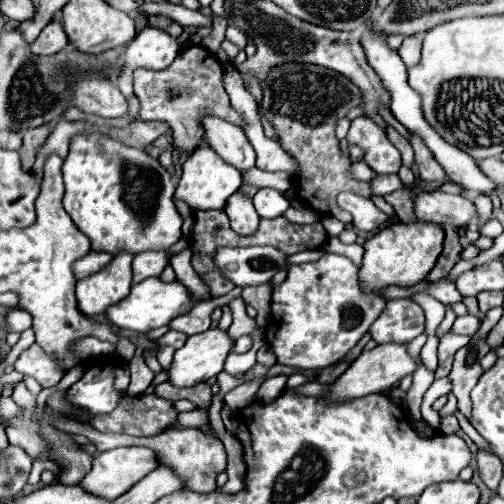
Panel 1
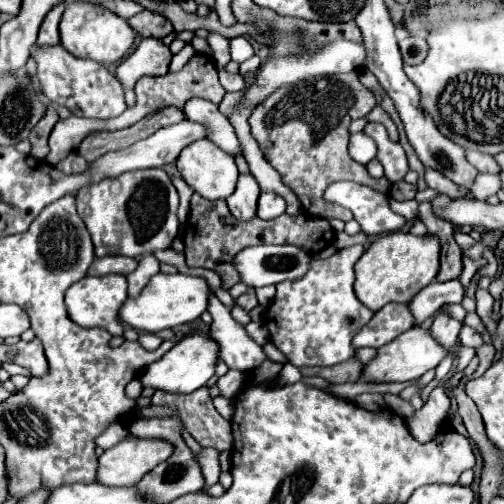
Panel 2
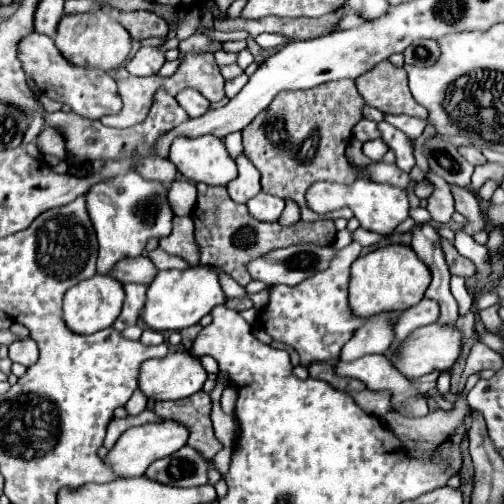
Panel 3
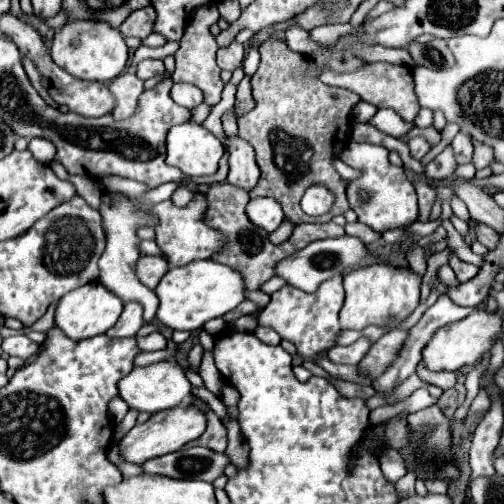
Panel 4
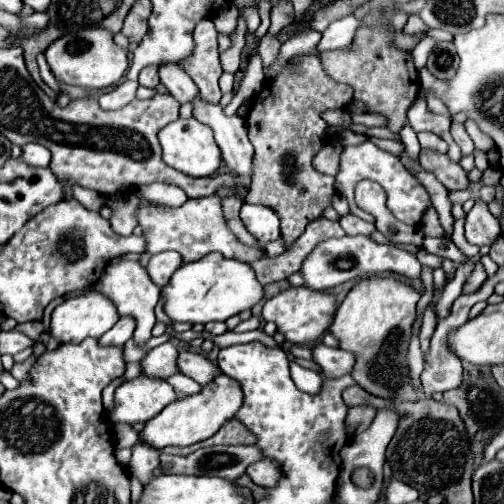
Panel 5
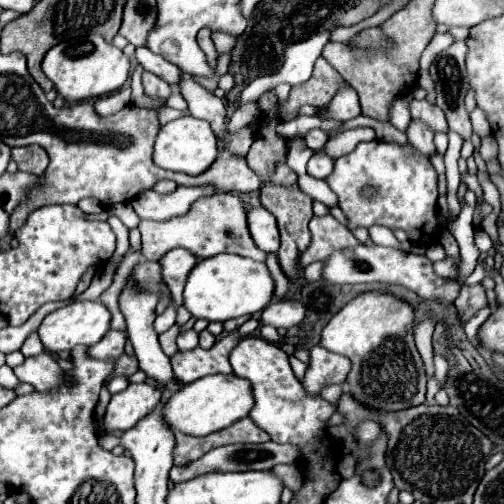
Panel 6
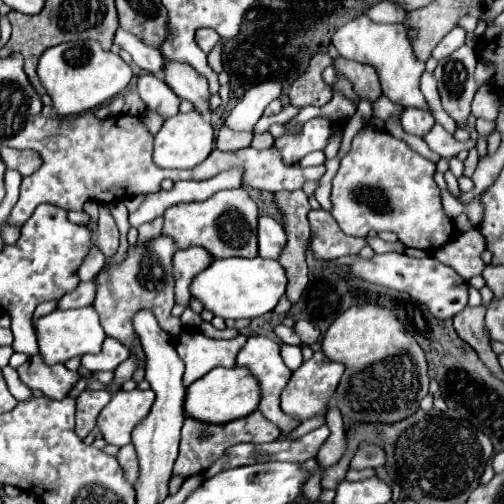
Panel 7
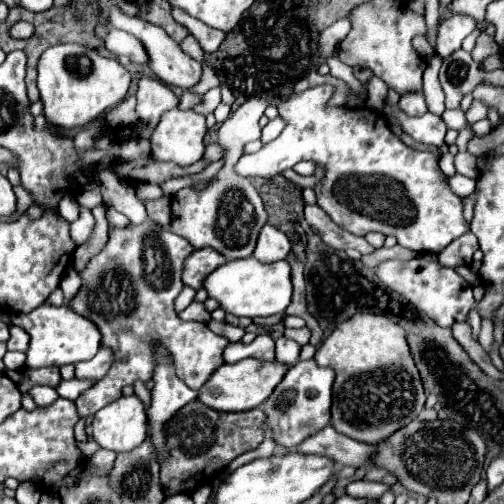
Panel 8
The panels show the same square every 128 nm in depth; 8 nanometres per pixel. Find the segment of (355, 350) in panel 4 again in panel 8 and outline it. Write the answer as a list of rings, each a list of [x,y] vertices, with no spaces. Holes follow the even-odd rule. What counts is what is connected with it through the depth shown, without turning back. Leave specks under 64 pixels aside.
[[[314,360],[294,364],[282,382],[274,388],[266,400],[266,432],[270,432],[276,444],[286,448],[296,448],[304,438],[316,434],[330,422],[330,404],[332,404],[332,384],[336,374],[332,368],[320,368]]]

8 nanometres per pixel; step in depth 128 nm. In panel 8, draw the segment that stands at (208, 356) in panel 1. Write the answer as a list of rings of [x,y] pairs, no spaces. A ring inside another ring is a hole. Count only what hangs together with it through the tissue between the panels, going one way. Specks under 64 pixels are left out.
[[[132,394],[132,396],[120,396],[116,402],[104,406],[102,410],[98,410],[94,414],[94,420],[92,420],[92,428],[94,428],[94,440],[102,446],[102,448],[108,448],[108,450],[114,450],[114,452],[128,452],[136,446],[140,446],[144,440],[146,440],[146,408],[144,408],[144,402]]]

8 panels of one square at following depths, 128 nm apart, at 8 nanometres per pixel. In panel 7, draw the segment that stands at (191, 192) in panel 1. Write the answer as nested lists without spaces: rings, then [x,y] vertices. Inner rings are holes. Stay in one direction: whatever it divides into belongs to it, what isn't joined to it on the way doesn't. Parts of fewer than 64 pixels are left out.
[[[188,112],[188,114],[176,114],[168,118],[162,126],[162,130],[154,136],[154,162],[160,168],[182,168],[182,170],[192,170],[200,162],[204,162],[210,152],[214,150],[214,132],[210,122],[198,112]]]

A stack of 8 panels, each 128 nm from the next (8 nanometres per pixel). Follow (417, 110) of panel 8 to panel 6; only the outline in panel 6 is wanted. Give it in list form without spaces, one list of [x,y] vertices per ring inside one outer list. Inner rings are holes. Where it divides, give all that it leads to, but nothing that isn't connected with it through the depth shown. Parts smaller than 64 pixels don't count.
[[[412,120],[412,124],[410,124],[410,128],[408,128],[408,142],[420,152],[420,154],[424,154],[426,158],[432,158],[434,154],[438,154],[436,152],[436,146],[434,146],[434,134],[432,134],[432,130],[428,128],[428,126],[424,126],[422,122],[416,122],[416,120]]]

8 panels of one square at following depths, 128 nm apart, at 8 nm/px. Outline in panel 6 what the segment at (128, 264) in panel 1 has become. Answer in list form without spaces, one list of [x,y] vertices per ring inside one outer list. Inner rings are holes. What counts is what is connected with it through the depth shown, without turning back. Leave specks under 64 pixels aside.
[[[76,300],[68,306],[54,310],[52,314],[48,314],[38,328],[38,336],[40,336],[42,344],[52,352],[72,350],[78,344],[94,346],[110,330],[110,320],[112,320],[112,314],[100,300]]]

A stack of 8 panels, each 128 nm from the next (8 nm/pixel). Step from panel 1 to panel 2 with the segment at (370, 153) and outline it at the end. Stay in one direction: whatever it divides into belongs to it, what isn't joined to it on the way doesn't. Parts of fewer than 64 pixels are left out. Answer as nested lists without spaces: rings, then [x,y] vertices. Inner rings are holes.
[[[368,122],[364,126],[364,134],[370,136],[378,146],[376,160],[384,166],[384,176],[390,182],[400,182],[404,178],[404,174],[408,172],[408,162],[406,162],[404,148],[396,142],[390,142],[390,138],[386,134],[386,128],[382,124]]]

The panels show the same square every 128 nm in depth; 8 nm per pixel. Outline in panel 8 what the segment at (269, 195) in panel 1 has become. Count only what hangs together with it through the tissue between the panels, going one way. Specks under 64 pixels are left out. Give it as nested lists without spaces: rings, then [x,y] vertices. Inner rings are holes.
[[[266,224],[258,236],[254,256],[260,262],[278,262],[278,260],[284,260],[288,252],[290,252],[290,240],[286,238],[286,234]]]

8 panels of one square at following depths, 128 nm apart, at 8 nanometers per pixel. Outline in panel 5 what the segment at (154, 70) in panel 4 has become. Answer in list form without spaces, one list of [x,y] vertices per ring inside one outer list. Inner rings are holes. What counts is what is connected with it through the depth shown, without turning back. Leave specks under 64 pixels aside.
[[[150,64],[150,66],[142,68],[138,82],[140,82],[142,86],[156,88],[156,86],[158,86],[158,82],[160,82],[160,76],[158,76],[158,66],[156,66],[156,64]]]

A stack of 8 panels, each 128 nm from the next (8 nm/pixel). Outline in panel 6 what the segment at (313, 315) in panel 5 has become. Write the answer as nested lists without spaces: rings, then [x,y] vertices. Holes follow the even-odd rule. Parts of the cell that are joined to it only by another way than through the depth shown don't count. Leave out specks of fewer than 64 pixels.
[[[278,300],[262,310],[262,323],[276,329],[300,326],[306,316],[306,306],[300,300]]]

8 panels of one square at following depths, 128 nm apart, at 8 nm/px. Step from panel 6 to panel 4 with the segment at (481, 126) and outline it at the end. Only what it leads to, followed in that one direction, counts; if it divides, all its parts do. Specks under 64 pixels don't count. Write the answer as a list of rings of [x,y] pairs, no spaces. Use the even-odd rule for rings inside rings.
[[[474,140],[474,166],[476,170],[482,170],[482,168],[488,168],[492,162],[494,162],[494,154],[492,154],[492,148],[488,148],[486,144],[480,144]]]

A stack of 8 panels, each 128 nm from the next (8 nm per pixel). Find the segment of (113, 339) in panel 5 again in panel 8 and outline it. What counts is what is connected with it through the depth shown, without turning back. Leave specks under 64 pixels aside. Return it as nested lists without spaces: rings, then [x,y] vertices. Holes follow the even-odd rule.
[[[100,348],[98,354],[92,360],[76,364],[76,378],[96,378],[96,380],[100,380],[110,370],[112,360],[114,360],[112,350],[110,348]]]

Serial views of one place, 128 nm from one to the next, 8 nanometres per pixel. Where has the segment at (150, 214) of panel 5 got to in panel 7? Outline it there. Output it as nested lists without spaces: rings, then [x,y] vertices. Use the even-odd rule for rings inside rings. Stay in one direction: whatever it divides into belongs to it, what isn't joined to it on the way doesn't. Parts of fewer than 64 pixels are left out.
[[[244,188],[222,190],[204,202],[190,202],[168,208],[164,212],[162,234],[172,236],[172,240],[176,240],[176,248],[202,246],[214,258],[228,258],[228,256],[256,258],[258,256],[256,220],[258,220],[256,202],[246,194]]]

